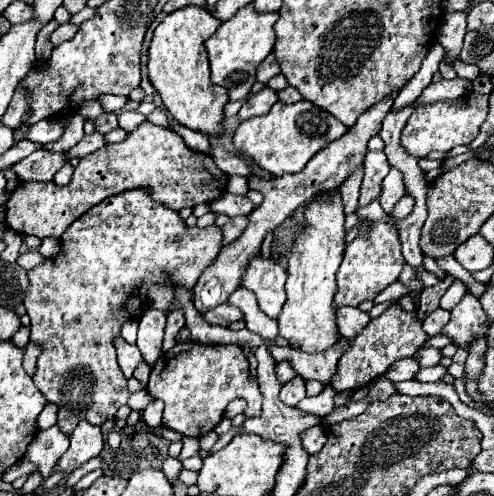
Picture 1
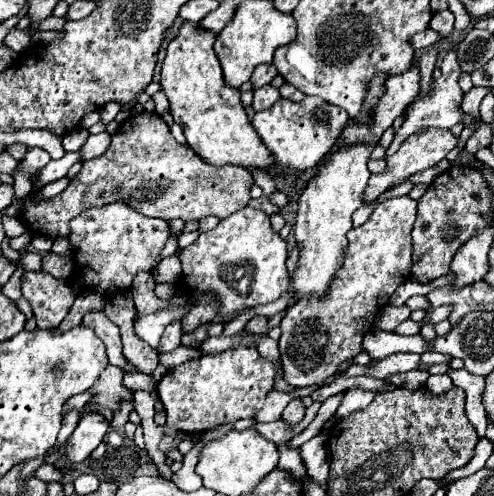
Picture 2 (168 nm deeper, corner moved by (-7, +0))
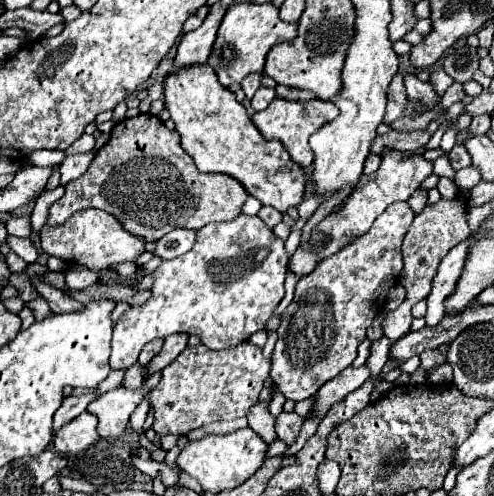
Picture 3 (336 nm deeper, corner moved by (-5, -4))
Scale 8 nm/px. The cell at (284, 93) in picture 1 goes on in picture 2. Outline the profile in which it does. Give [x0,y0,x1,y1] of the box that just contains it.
[280,83,306,101]

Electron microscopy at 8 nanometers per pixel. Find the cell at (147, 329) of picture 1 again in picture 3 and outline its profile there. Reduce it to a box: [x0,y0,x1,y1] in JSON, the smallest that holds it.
[110,217,288,369]

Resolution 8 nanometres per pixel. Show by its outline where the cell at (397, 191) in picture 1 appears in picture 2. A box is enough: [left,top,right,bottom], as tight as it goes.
[386,43,472,157]

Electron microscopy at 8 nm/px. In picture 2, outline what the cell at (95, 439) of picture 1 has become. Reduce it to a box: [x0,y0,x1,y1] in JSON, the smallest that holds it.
[64,413,108,463]

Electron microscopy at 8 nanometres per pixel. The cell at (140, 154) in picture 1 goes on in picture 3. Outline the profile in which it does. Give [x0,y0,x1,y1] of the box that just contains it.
[48,113,248,243]

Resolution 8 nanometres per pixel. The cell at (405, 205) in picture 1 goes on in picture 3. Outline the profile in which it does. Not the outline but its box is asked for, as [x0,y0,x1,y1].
[270,203,414,401]

